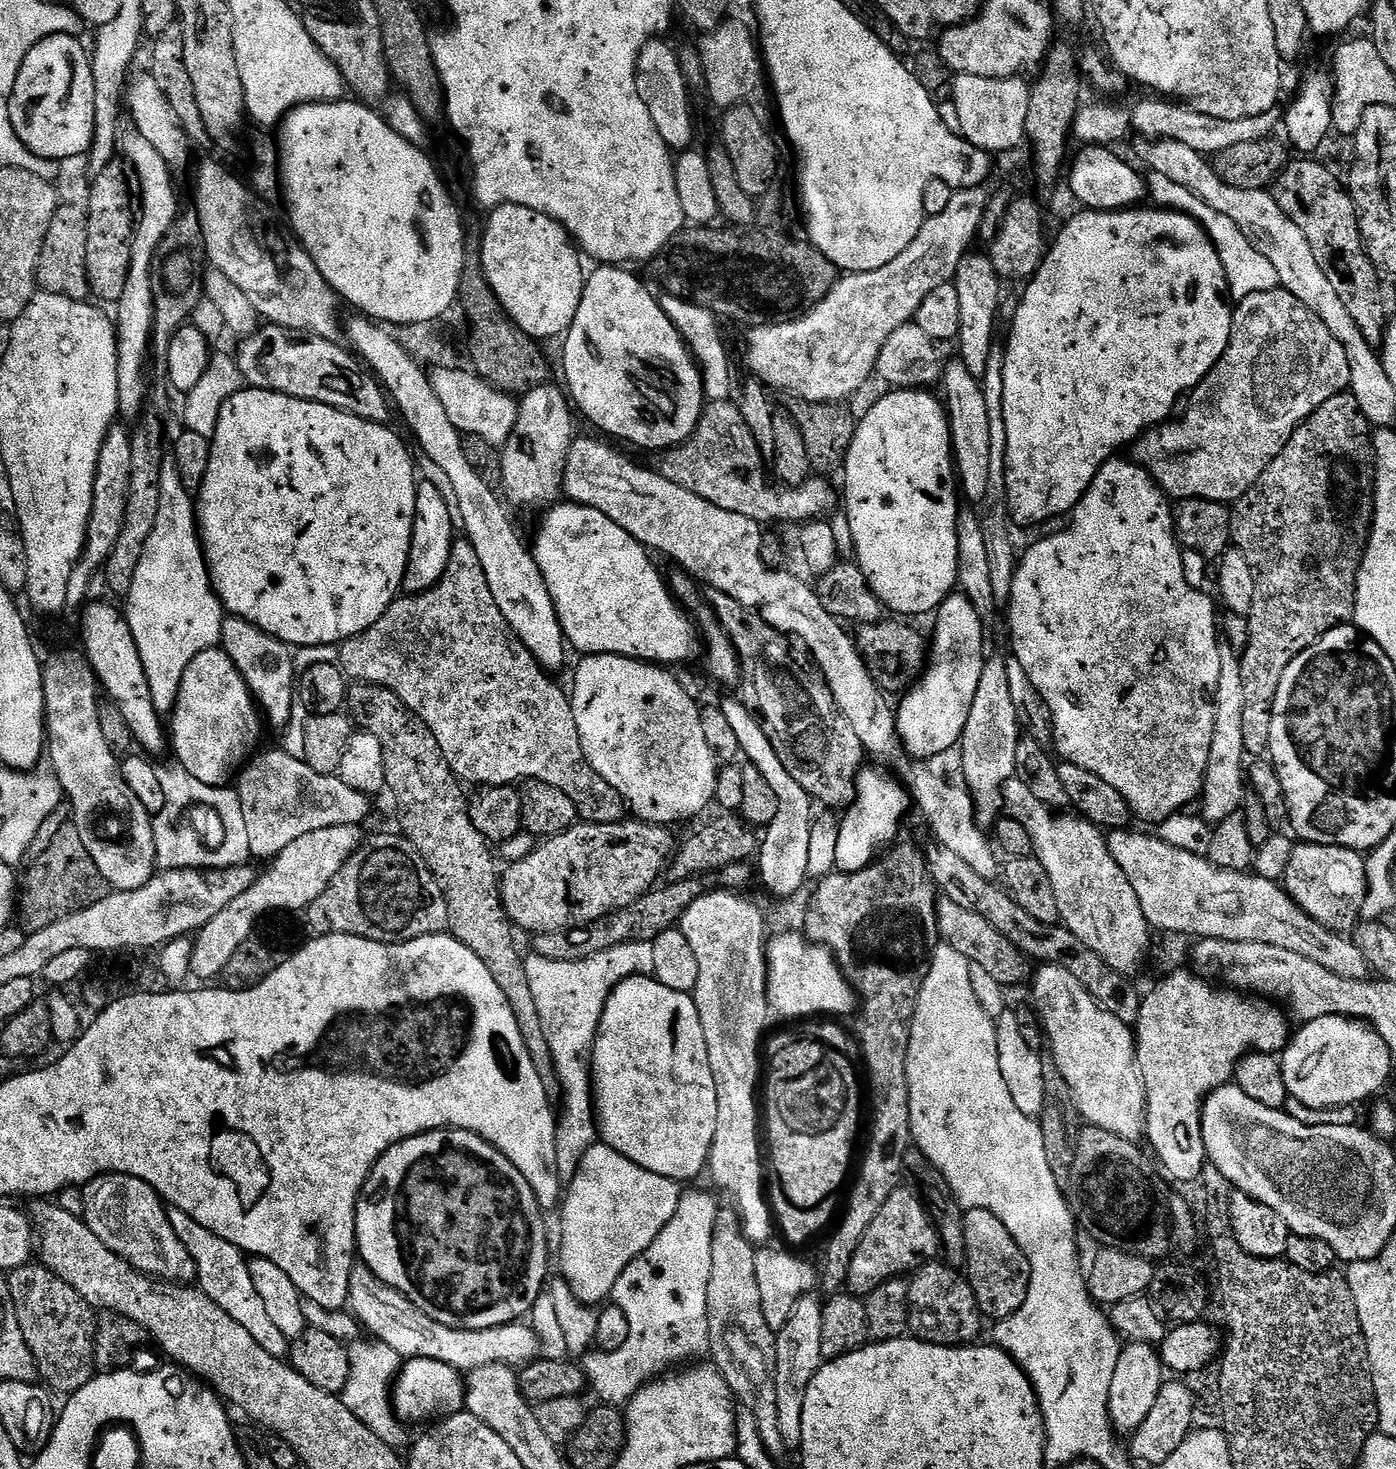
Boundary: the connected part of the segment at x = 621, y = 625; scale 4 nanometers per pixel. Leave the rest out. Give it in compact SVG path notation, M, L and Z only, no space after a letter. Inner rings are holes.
M557 502L544 514L536 541L531 541L530 547L550 590L564 639L571 647L573 644L580 654L589 656L630 656L657 666L672 666L668 664L680 664L691 658L696 644L698 648L697 629L678 607L665 577L660 577L659 570L652 565L649 549L588 504Z

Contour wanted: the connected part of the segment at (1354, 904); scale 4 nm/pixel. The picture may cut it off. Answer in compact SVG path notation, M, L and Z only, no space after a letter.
M1297 843L1282 879L1282 887L1310 918L1332 932L1348 934L1361 923L1368 894L1366 860L1353 848Z

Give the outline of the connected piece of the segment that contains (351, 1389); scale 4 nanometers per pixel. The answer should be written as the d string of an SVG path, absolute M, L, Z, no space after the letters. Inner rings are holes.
M360 1338L348 1348L348 1357L350 1382L346 1382L346 1390L342 1393L346 1410L350 1410L350 1414L370 1426L370 1430L374 1430L374 1434L378 1434L382 1442L386 1442L391 1448L403 1449L409 1443L410 1435L408 1436L407 1430L404 1429L407 1428L405 1421L399 1420L396 1409L392 1406L394 1385L402 1367L398 1350L390 1350L390 1346L375 1338Z

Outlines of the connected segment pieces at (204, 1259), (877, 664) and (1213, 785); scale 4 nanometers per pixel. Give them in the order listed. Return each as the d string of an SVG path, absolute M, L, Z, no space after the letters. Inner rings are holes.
M171 1207L168 1217L182 1246L186 1246L190 1258L194 1258L196 1280L203 1292L210 1298L214 1298L214 1302L218 1302L218 1306L222 1306L222 1310L226 1310L226 1314L234 1318L234 1322L240 1323L254 1337L254 1342L258 1342L258 1346L266 1350L266 1354L274 1354L281 1358L287 1357L290 1337L282 1334L282 1330L274 1326L270 1314L266 1314L266 1305L262 1303L258 1290L254 1290L254 1278L250 1278L245 1253L241 1252L238 1246L206 1230L206 1226L198 1226L198 1222L194 1222L194 1218L190 1218L190 1214L186 1214L185 1211Z
M883 618L877 621L876 624L861 624L854 632L856 647L861 656L864 657L864 664L868 667L876 683L884 689L885 693L903 694L912 687L913 684L919 681L925 667L926 661L930 655L929 645L926 643L926 636L919 632L916 628L911 628L911 623L905 622L900 618Z
M1221 643L1222 674L1220 685L1214 694L1214 742L1210 742L1210 762L1204 775L1202 815L1209 824L1217 826L1235 812L1241 811L1246 791L1246 753L1242 742L1242 718L1246 714L1246 690L1242 687L1240 656L1228 643Z

